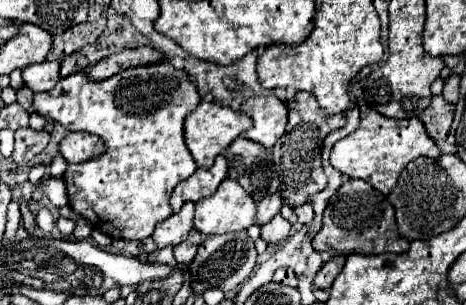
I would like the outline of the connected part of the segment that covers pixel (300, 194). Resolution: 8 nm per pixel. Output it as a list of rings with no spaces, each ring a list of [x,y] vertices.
[[[296,92],[292,100],[288,100],[288,126],[282,138],[272,148],[274,152],[274,164],[280,174],[280,192],[284,196],[284,204],[298,206],[308,202],[312,194],[318,194],[326,188],[326,174],[322,170],[320,162],[320,144],[324,142],[324,136],[332,128],[340,128],[346,124],[344,114],[330,116],[326,110],[322,110],[316,102],[316,96],[312,92]]]

